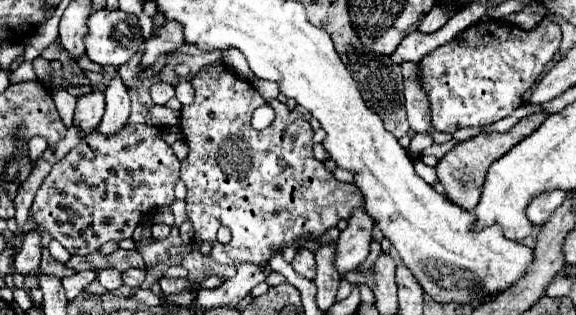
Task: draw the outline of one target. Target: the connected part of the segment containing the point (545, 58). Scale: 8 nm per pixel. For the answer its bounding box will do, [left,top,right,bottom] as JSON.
[420,20,560,132]

